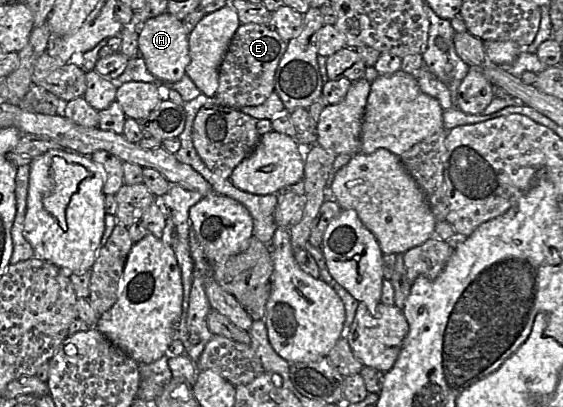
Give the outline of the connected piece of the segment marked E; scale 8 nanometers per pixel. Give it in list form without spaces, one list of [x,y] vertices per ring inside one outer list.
[[[241,24],[220,65],[215,97],[232,108],[263,104],[274,91],[275,73],[286,47],[287,42],[269,25]]]

